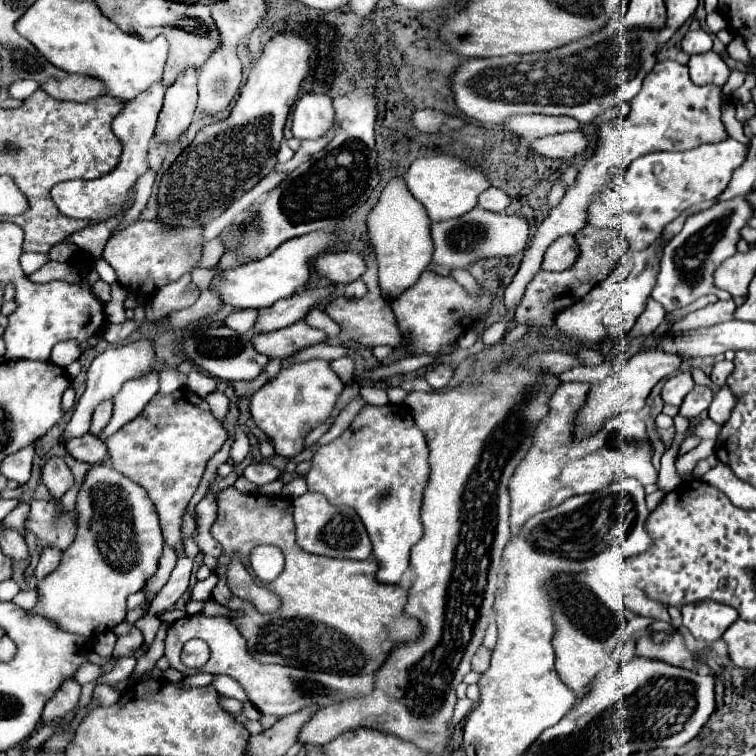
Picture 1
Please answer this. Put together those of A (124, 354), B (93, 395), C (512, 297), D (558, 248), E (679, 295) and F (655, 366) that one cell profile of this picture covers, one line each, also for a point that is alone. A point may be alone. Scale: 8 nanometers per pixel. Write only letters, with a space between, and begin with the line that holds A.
A B
C
D
E
F

